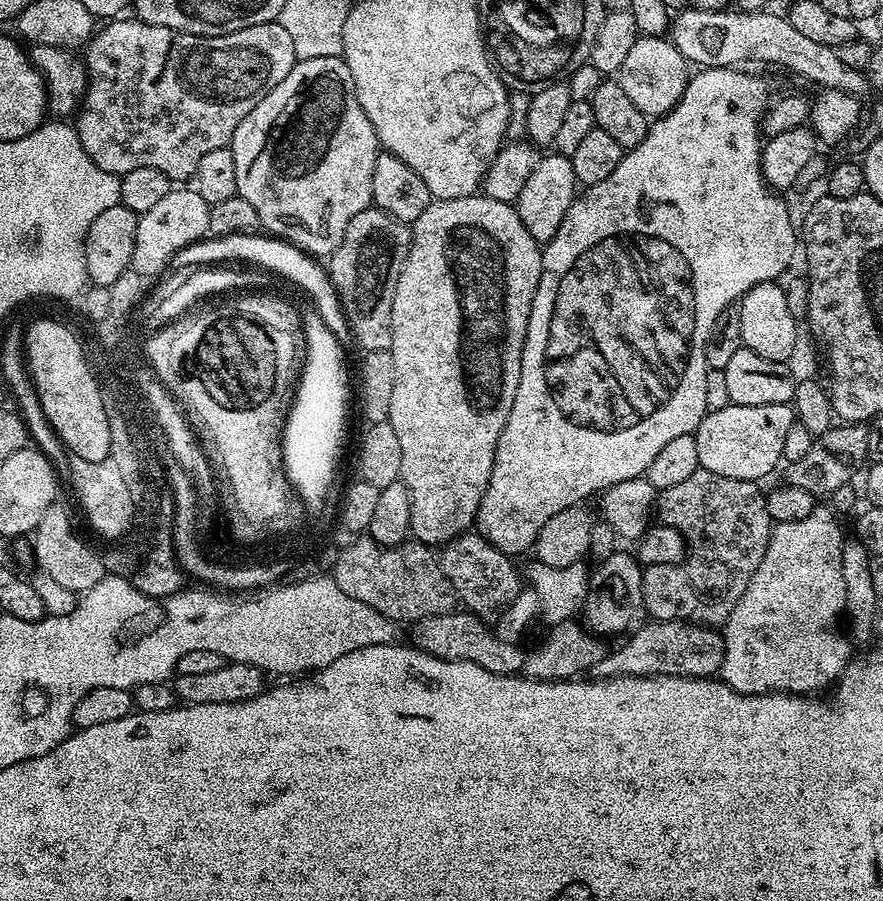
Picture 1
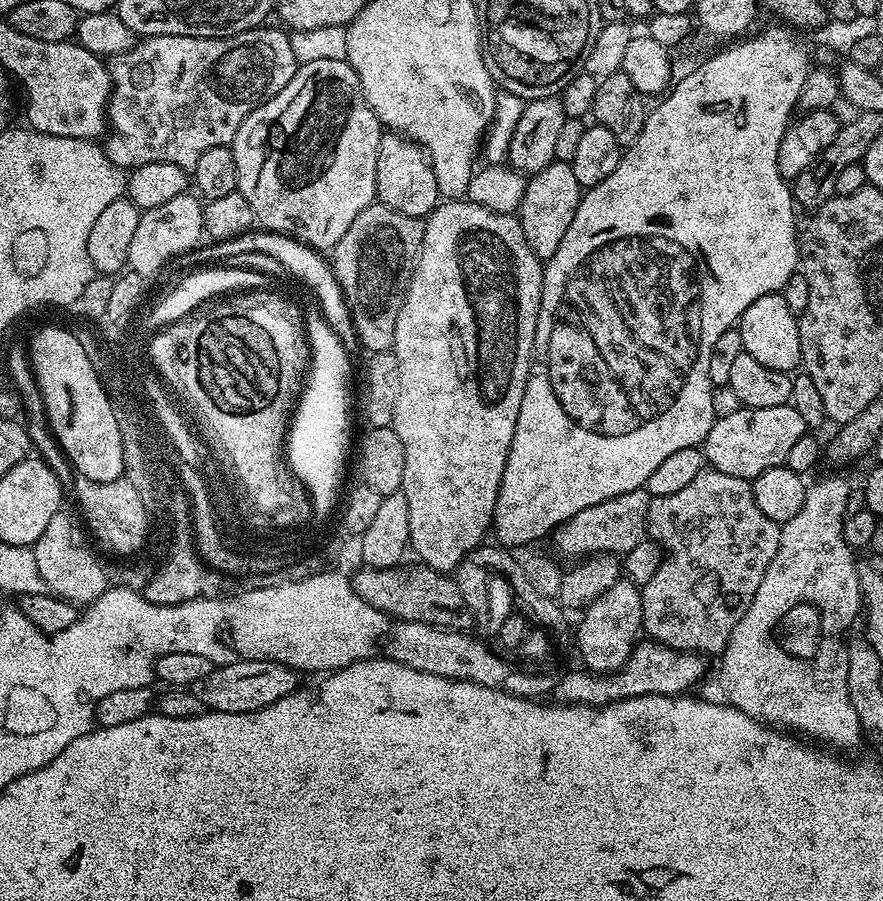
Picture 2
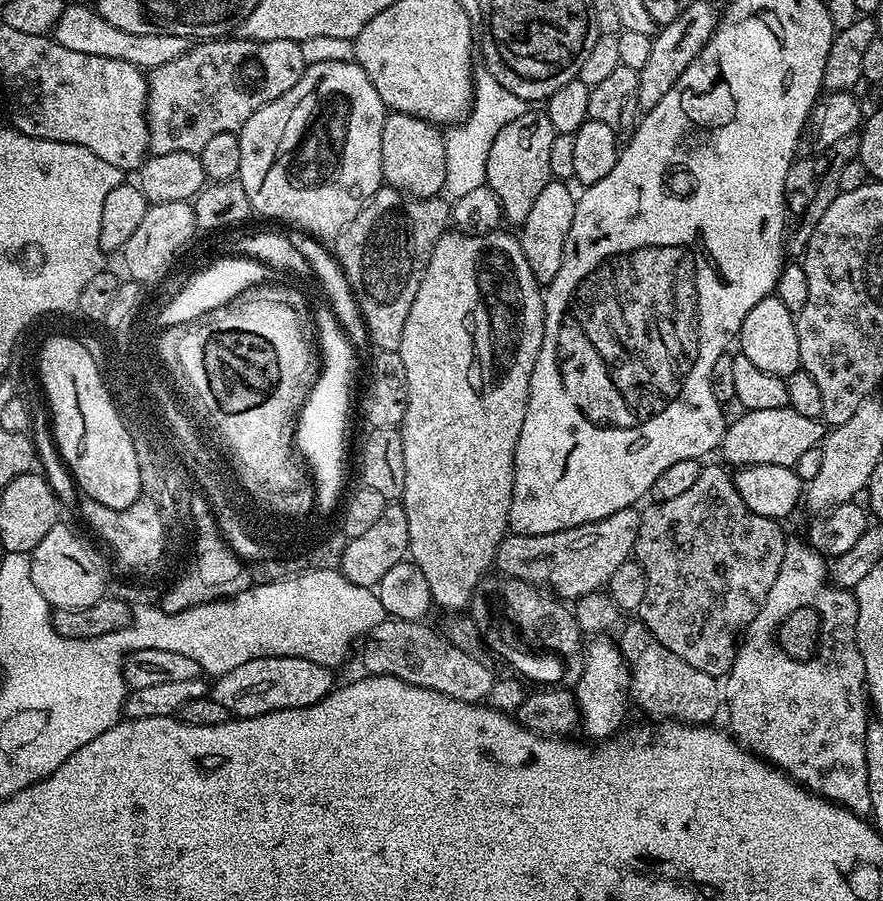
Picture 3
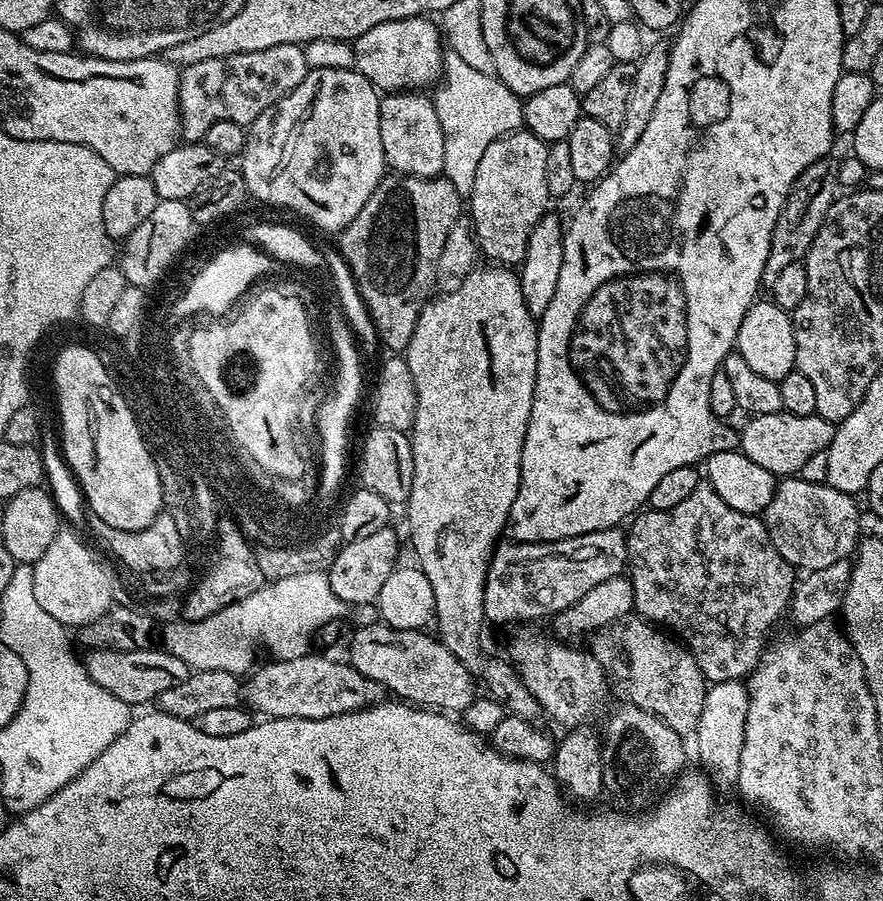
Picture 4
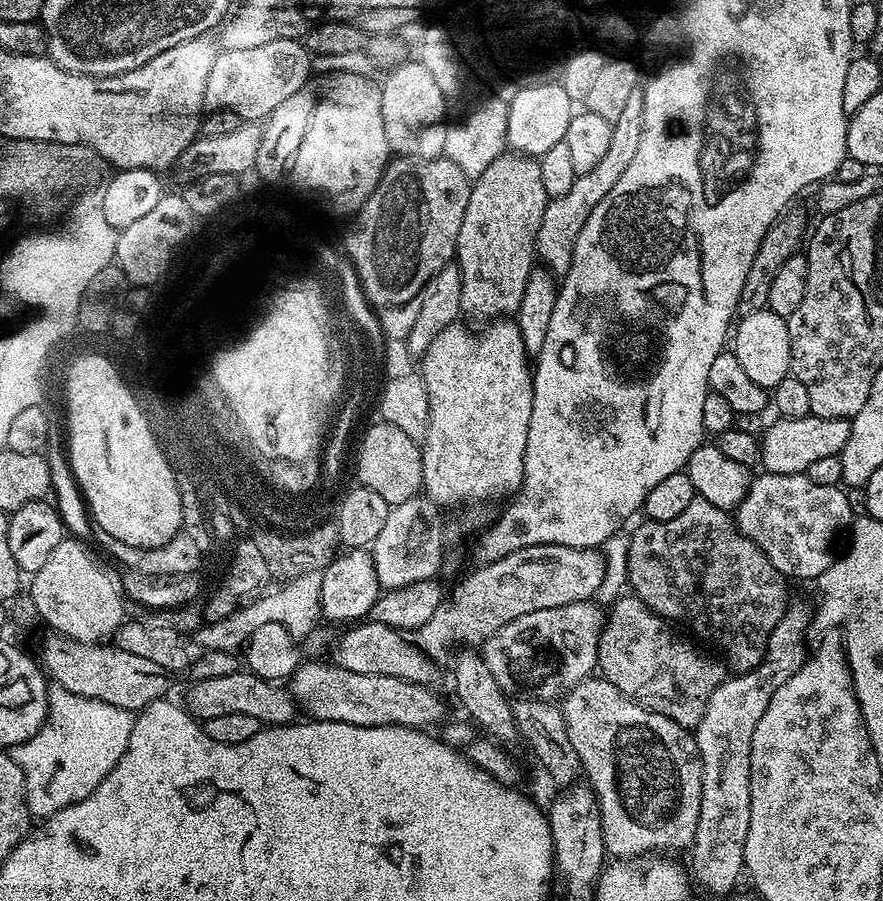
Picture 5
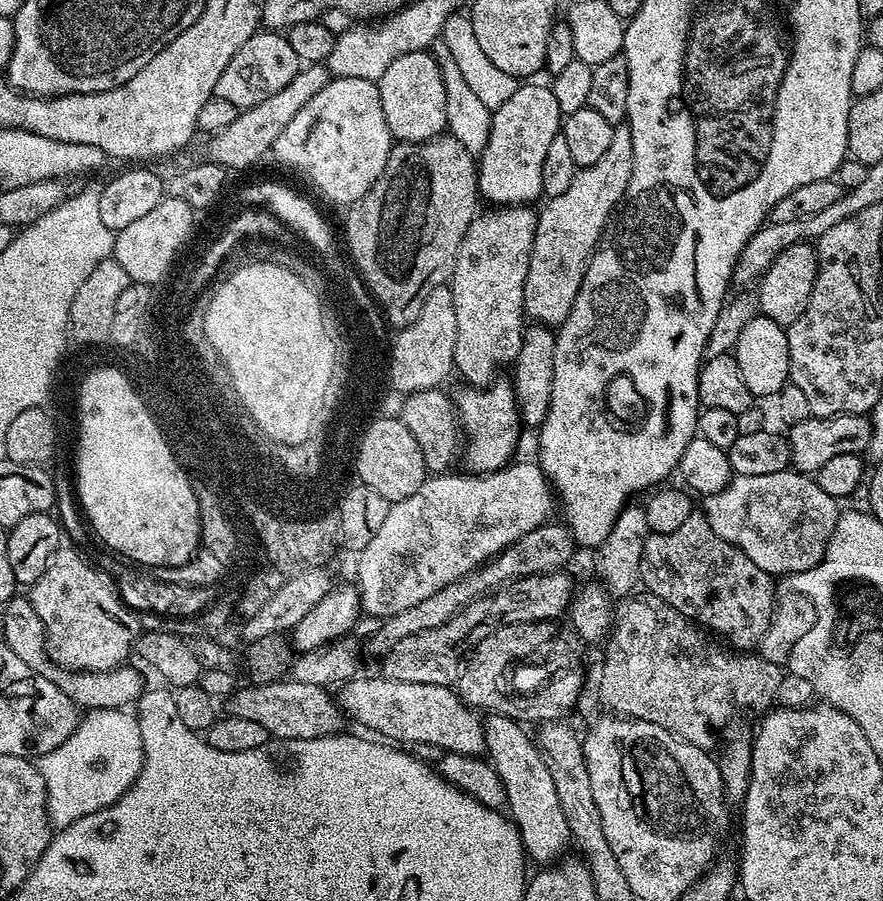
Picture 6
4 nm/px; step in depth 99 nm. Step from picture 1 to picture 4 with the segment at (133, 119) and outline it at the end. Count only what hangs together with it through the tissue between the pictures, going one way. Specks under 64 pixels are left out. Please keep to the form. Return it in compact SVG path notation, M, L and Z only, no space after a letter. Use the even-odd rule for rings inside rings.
M279 44L278 46L270 46L270 50L254 50L253 52L243 52L242 54L230 54L225 60L222 58L206 58L206 62L194 62L187 65L180 74L180 135L185 141L200 142L203 141L206 130L210 130L210 126L214 126L214 122L238 122L245 126L251 126L255 120L265 110L273 107L278 101L287 96L300 85L302 78L309 71L308 59L304 56L304 50L298 44Z

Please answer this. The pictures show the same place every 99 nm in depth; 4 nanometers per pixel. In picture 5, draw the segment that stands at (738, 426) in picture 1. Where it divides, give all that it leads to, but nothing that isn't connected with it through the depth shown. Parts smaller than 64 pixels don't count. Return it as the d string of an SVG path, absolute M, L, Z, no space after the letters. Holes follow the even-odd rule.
M776 418L765 427L760 440L760 464L764 472L774 474L804 474L813 462L822 458L839 456L850 438L851 419L839 420L838 418L794 418L785 420Z

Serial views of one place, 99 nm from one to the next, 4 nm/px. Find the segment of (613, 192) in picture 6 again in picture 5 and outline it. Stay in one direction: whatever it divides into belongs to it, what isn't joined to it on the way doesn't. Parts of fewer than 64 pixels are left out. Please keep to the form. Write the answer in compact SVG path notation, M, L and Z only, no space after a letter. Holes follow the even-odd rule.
M637 90L634 94L630 94L628 103L622 115L618 118L618 122L612 125L610 146L606 150L606 154L602 157L602 162L598 162L598 166L594 166L594 170L590 170L590 174L577 176L574 186L570 186L570 194L562 194L562 198L558 198L557 200L549 199L546 206L546 214L542 214L542 226L536 235L536 255L542 261L543 267L547 268L549 272L553 274L565 274L570 270L570 266L572 265L572 244L575 243L582 228L586 226L586 220L590 218L590 214L598 206L598 202L602 202L602 198L606 198L606 194L610 194L610 190L614 190L618 178L622 178L622 174L626 174L626 169L630 167L630 161L634 159L634 153L638 150L638 145L640 145L642 139L643 105L643 91Z

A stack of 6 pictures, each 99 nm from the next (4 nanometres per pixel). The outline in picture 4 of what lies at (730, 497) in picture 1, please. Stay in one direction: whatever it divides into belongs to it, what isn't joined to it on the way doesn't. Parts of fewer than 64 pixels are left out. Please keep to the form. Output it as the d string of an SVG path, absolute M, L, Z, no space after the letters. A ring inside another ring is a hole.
M707 482L694 486L693 492L683 502L678 502L678 506L670 506L670 510L658 510L657 512L644 510L641 512L644 513L633 522L632 529L627 529L626 532L628 537L628 563L626 568L634 586L635 611L644 619L651 620L657 626L663 626L669 633L679 637L688 651L692 653L692 657L698 662L700 673L704 675L705 681L717 684L727 680L743 681L751 676L766 647L763 636L771 630L772 623L783 612L785 615L792 603L792 590L798 583L797 569L793 568L790 562L786 562L786 558L782 558L782 554L778 554L778 550L774 546L774 542L770 540L770 534L760 516L742 514L742 510L734 510L734 506L726 506L726 502L722 502L722 498L718 498L718 490L714 490L712 485Z

